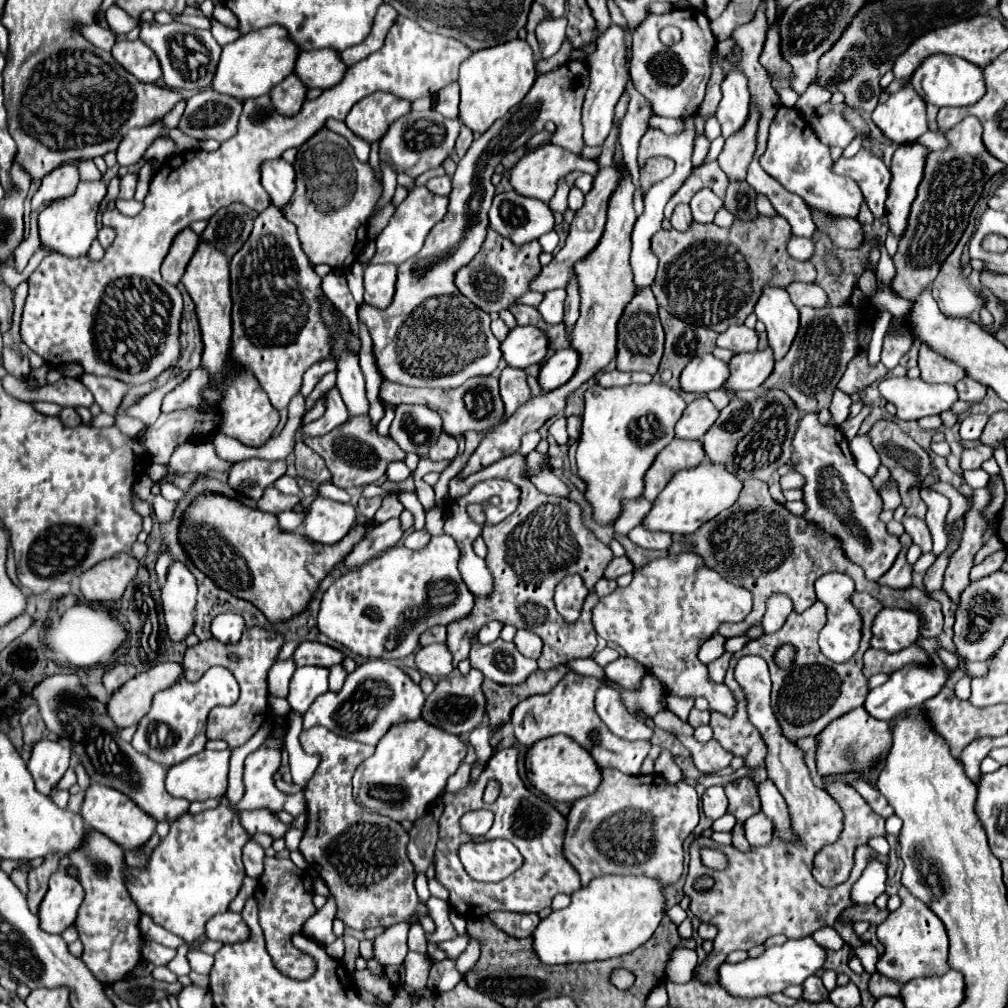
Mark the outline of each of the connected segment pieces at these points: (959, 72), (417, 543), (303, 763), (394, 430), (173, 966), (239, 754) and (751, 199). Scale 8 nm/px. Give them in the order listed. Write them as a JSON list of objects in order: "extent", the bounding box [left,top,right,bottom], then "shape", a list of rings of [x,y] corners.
[{"extent":[910,55,986,107],"shape":[[[952,55],[928,57],[914,71],[910,83],[916,87],[918,95],[924,97],[926,103],[932,103],[936,107],[968,107],[968,105],[978,103],[986,93],[982,69],[962,57],[952,57]]]},{"extent":[404,529,430,551],"shape":[[[422,529],[422,531],[412,531],[412,533],[408,533],[408,537],[404,539],[404,547],[412,549],[412,551],[418,551],[418,549],[424,549],[424,547],[428,545],[428,541],[430,541],[430,533],[428,533],[426,529]]]},{"extent":[286,717,318,789],"shape":[[[294,717],[294,721],[290,721],[290,731],[286,735],[286,751],[290,755],[290,775],[294,783],[304,789],[308,779],[314,775],[318,767],[318,757],[304,753],[298,741],[300,731],[302,731],[302,717]]]},{"extent":[390,405,442,455],"shape":[[[398,405],[394,407],[394,421],[390,425],[390,437],[406,453],[428,455],[442,433],[442,419],[436,411],[424,405]]]},{"extent":[166,945,190,975],"shape":[[[182,945],[178,949],[178,955],[166,965],[174,975],[188,975],[190,973],[190,965],[188,965],[188,959],[186,959],[186,953],[188,953],[188,945]]]},{"extent":[226,718,272,805],"shape":[[[267,718],[250,741],[246,741],[242,747],[232,749],[228,775],[228,791],[226,791],[226,799],[232,805],[236,805],[242,799],[242,795],[244,795],[244,781],[242,781],[244,759],[246,759],[248,753],[252,753],[256,747],[260,747],[260,743],[265,741],[271,727],[272,720]]]},{"extent":[724,181,758,221],"shape":[[[730,181],[724,195],[724,207],[742,221],[756,219],[756,195],[758,193],[746,181]]]}]

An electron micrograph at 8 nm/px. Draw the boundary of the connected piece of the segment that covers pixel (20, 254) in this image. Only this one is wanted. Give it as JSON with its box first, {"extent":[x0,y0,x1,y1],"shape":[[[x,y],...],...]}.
{"extent":[13,202,50,273],"shape":[[[50,202],[43,203],[36,213],[33,212],[31,214],[30,235],[20,244],[20,247],[16,249],[15,258],[13,260],[13,267],[19,273],[25,269],[30,258],[40,248],[38,226],[37,226],[38,222],[36,221],[38,214],[42,212],[44,209],[46,209],[48,205],[50,205]]]}

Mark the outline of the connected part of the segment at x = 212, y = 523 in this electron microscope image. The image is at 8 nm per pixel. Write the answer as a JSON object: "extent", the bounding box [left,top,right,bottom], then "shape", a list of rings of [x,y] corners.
{"extent":[180,493,372,625],"shape":[[[204,493],[194,499],[182,519],[180,543],[196,567],[216,581],[218,587],[256,605],[274,625],[300,615],[318,591],[320,581],[370,529],[372,527],[356,525],[340,543],[320,545],[308,541],[304,535],[282,533],[276,515],[244,507],[224,495]]]}

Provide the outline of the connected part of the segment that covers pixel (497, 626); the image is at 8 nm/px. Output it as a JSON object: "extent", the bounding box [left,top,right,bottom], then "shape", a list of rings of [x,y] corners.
{"extent":[478,623,504,644],"shape":[[[486,623],[478,632],[478,640],[482,644],[495,641],[499,637],[502,627],[504,627],[502,623]]]}

